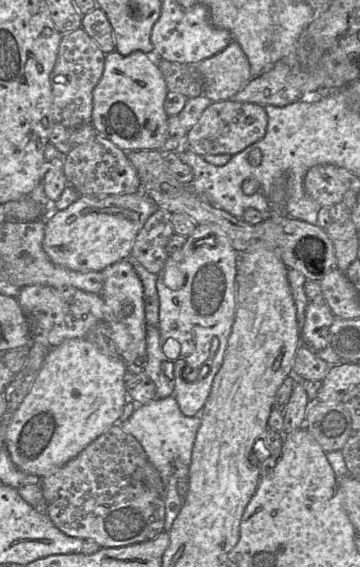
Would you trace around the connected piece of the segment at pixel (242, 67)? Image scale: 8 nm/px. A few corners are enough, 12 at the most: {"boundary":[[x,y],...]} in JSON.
{"boundary":[[235,41],[196,65],[203,95],[231,99],[252,79]]}

